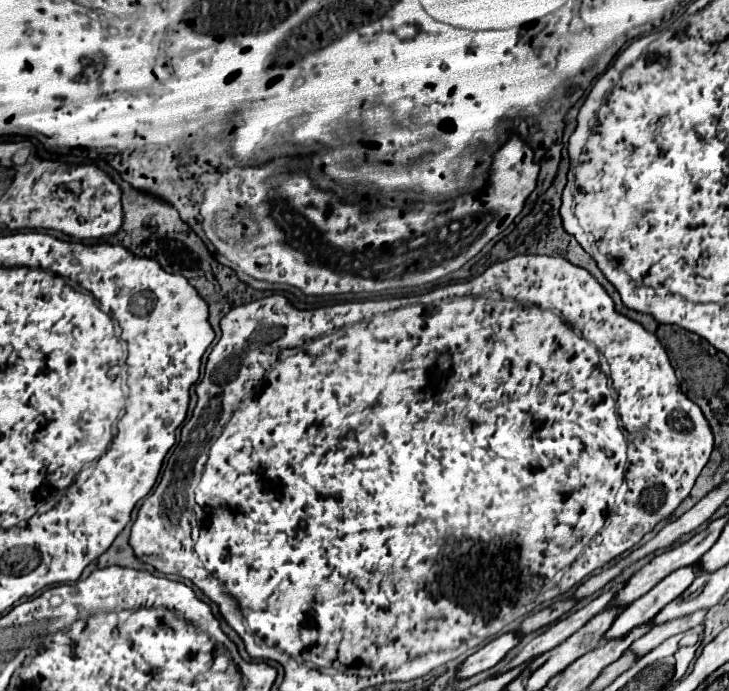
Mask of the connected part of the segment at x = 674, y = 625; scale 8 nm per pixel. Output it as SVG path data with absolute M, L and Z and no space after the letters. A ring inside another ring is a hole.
M700 610L700 612L694 612L690 616L684 616L684 618L678 618L678 620L670 620L666 624L660 624L660 626L654 626L648 634L644 634L642 638L638 638L630 650L640 656L644 656L646 652L650 652L652 648L656 648L658 644L662 644L666 638L674 636L674 634L680 634L680 632L686 632L690 628L694 628L696 624L702 624L704 622L704 616L706 616L708 610Z

